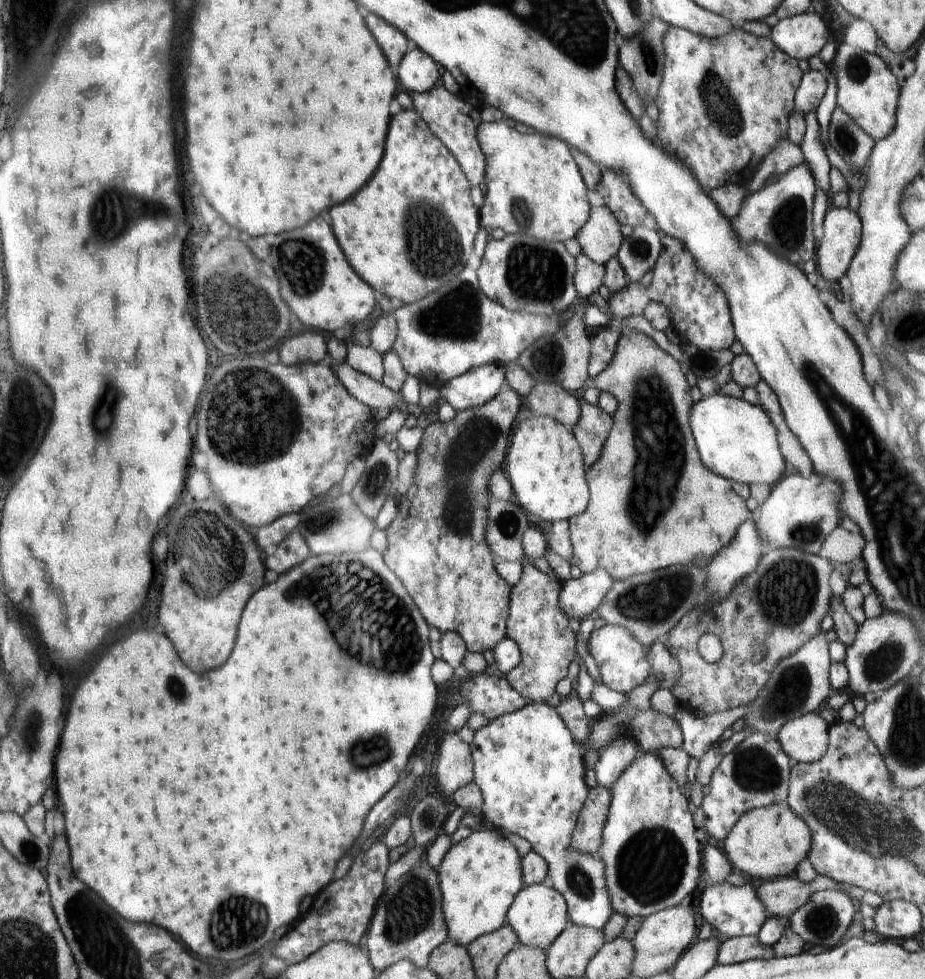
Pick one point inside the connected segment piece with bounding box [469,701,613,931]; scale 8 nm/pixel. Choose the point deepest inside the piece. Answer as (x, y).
(530, 771)

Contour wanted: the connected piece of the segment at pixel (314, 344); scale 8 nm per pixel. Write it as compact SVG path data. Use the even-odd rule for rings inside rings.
M318 332L296 334L280 346L279 362L283 365L322 363L327 360L327 342Z

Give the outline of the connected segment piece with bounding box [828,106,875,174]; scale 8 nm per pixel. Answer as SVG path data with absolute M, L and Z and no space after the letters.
M838 106L832 113L828 134L831 147L847 162L853 174L859 173L867 163L875 140Z

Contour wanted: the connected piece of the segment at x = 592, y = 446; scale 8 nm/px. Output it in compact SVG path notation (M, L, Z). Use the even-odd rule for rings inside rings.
M580 399L581 413L576 426L570 430L582 449L585 468L590 468L602 454L602 449L613 425L613 418L597 404Z

